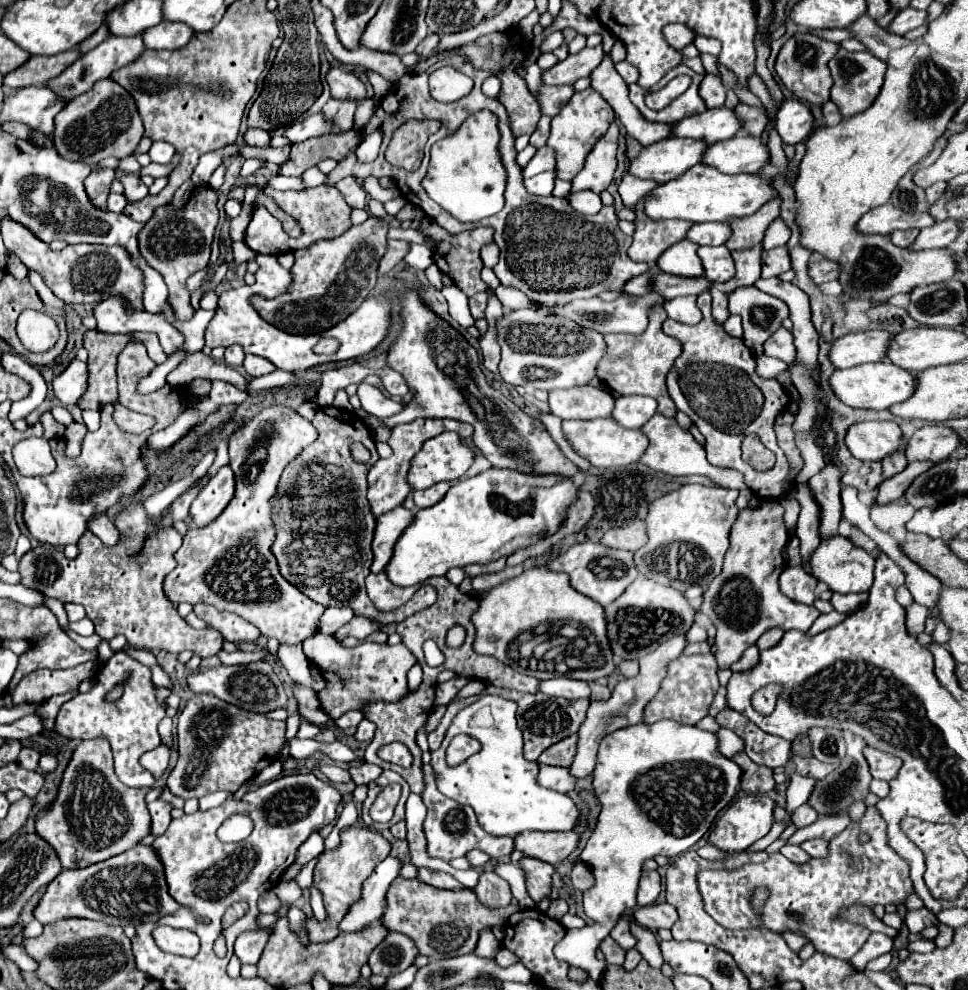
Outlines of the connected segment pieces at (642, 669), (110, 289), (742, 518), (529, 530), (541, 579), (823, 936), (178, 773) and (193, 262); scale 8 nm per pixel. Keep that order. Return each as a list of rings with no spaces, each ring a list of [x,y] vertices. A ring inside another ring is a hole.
[[[675,636],[673,640],[667,640],[665,644],[661,644],[661,648],[657,648],[655,652],[651,652],[651,654],[647,654],[647,656],[643,656],[639,660],[639,674],[637,676],[617,682],[617,686],[611,692],[609,700],[605,700],[605,702],[591,702],[583,724],[579,726],[579,732],[577,732],[579,734],[577,754],[575,754],[575,760],[573,760],[571,768],[569,768],[575,778],[585,778],[585,776],[589,776],[593,772],[595,758],[597,758],[597,748],[599,748],[601,740],[609,732],[641,722],[641,712],[643,712],[645,704],[657,694],[657,688],[659,688],[661,680],[665,678],[665,664],[669,664],[669,660],[675,660],[677,656],[681,656],[685,644],[687,644],[685,636]]]
[[[11,218],[1,220],[1,234],[3,242],[9,252],[17,254],[23,264],[29,270],[35,270],[43,276],[45,284],[53,290],[57,298],[61,298],[65,304],[91,304],[91,302],[101,302],[103,298],[109,296],[125,296],[129,300],[129,308],[141,308],[141,270],[131,262],[129,254],[123,248],[101,248],[93,244],[77,244],[77,246],[67,246],[59,252],[51,250],[49,244],[41,242],[33,232],[19,222],[13,222]]]
[[[767,502],[765,506],[757,510],[741,510],[733,524],[731,532],[731,546],[725,554],[723,572],[713,578],[713,582],[705,590],[705,602],[701,606],[701,612],[707,614],[717,628],[717,666],[719,670],[729,668],[733,662],[741,658],[741,654],[753,646],[761,634],[765,634],[771,628],[781,630],[799,630],[807,632],[811,624],[817,620],[819,610],[815,606],[805,606],[789,600],[781,594],[777,576],[783,572],[781,556],[783,548],[789,540],[789,534],[785,538],[785,524],[781,520],[783,508],[777,502]]]
[[[489,468],[471,478],[457,480],[445,498],[415,514],[413,524],[403,532],[395,544],[395,554],[387,566],[387,576],[397,586],[421,584],[431,576],[445,576],[451,568],[463,568],[467,564],[489,564],[499,558],[507,558],[517,550],[529,548],[541,538],[555,534],[567,516],[567,508],[577,500],[579,486],[561,474],[525,474],[509,468]]]
[[[529,568],[519,578],[503,582],[493,590],[485,592],[483,596],[479,596],[479,610],[473,614],[473,624],[477,630],[475,652],[489,654],[505,664],[515,665],[513,660],[509,660],[507,646],[523,632],[532,631],[535,626],[541,624],[554,624],[559,620],[575,620],[587,626],[597,638],[605,656],[611,658],[603,606],[587,596],[581,596],[569,584],[567,574],[555,574],[547,568]]]
[[[869,806],[863,820],[859,824],[851,822],[847,828],[855,838],[867,830],[871,836],[867,844],[861,844],[859,840],[847,840],[845,830],[835,840],[831,840],[827,858],[813,858],[805,864],[795,864],[783,854],[771,854],[763,864],[747,864],[733,872],[703,870],[699,874],[699,890],[705,902],[705,912],[723,928],[767,928],[777,934],[805,934],[817,952],[841,960],[851,960],[861,950],[871,932],[859,924],[839,920],[839,914],[855,902],[867,906],[905,904],[907,894],[913,890],[909,864],[889,848],[885,828],[885,820],[881,820],[877,808]],[[757,888],[765,888],[769,892],[761,912],[757,912],[751,904],[751,894]]]
[[[193,694],[177,720],[179,760],[167,778],[167,788],[185,800],[193,796],[201,798],[217,790],[237,792],[245,780],[275,762],[283,744],[285,722],[247,712],[213,694]]]
[[[199,186],[193,192],[185,212],[177,212],[171,206],[159,206],[139,236],[139,252],[147,260],[147,264],[163,276],[165,284],[169,286],[169,303],[180,321],[189,321],[194,314],[194,310],[189,309],[191,296],[185,288],[185,280],[195,270],[201,270],[209,264],[209,246],[213,242],[213,232],[219,220],[215,204],[217,194],[213,192],[213,188]]]

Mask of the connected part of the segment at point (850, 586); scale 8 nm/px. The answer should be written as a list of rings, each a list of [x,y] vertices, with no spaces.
[[[831,536],[819,542],[819,546],[815,548],[815,552],[809,558],[809,570],[811,574],[825,582],[827,588],[831,592],[837,594],[851,594],[851,592],[865,592],[871,588],[873,584],[873,564],[875,558],[869,556],[863,548],[855,546],[851,540],[843,538],[843,536]]]

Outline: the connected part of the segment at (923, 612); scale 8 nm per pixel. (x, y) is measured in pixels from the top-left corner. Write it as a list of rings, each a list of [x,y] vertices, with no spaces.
[[[911,604],[907,606],[907,630],[911,636],[917,636],[919,632],[923,632],[923,626],[925,626],[925,618],[927,618],[929,610],[921,604]]]

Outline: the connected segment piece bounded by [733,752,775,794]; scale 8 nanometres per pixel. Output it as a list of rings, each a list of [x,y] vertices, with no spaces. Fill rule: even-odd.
[[[739,752],[733,756],[733,760],[741,766],[743,776],[741,776],[741,788],[751,794],[765,794],[775,788],[773,780],[773,770],[765,768],[761,764],[755,764],[745,752]]]

